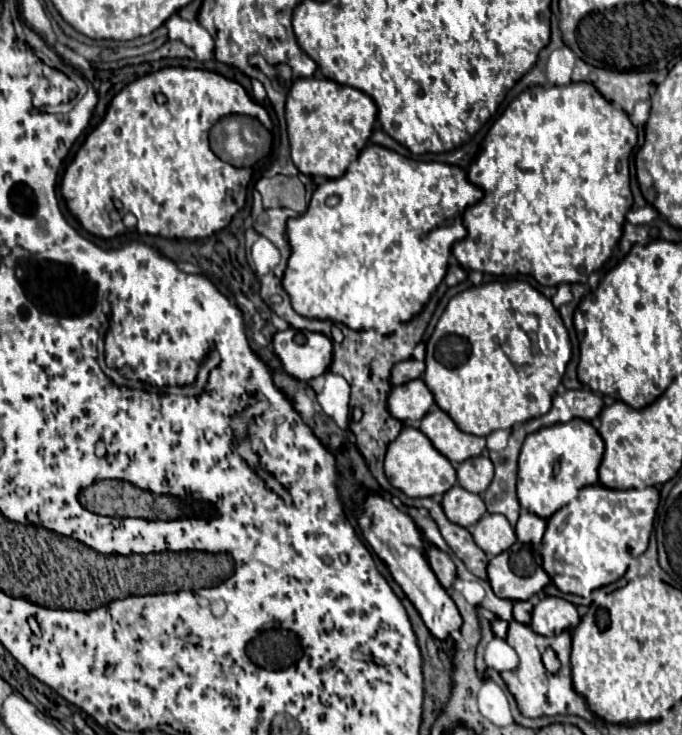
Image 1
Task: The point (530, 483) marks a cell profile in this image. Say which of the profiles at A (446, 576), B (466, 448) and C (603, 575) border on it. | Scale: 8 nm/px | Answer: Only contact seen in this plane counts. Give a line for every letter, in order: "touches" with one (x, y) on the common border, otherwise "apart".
A: apart
B: apart
C: touches (569, 498)

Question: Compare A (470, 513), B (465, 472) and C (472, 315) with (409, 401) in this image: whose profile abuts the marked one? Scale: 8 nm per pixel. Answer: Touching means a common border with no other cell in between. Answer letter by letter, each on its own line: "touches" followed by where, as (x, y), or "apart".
A: apart
B: apart
C: touches (429, 390)

